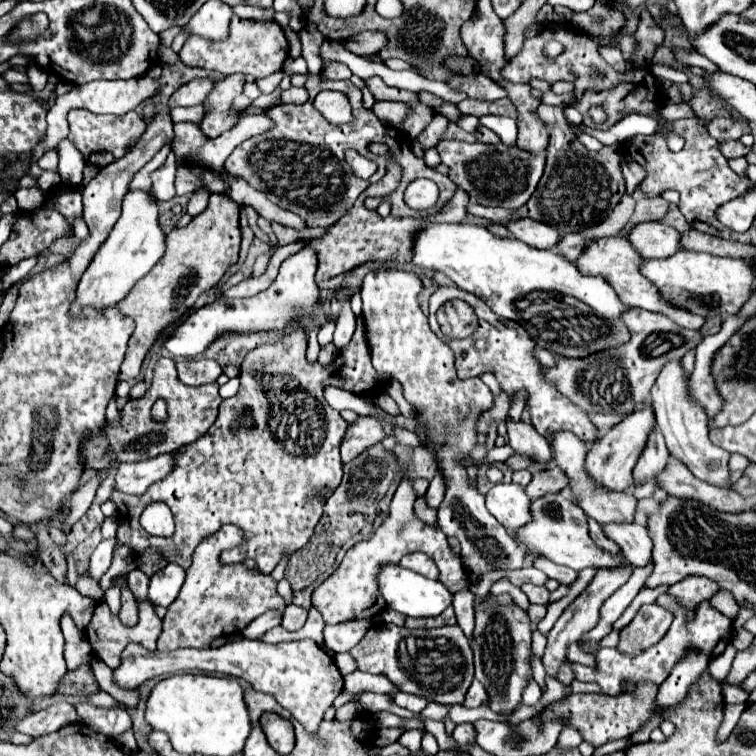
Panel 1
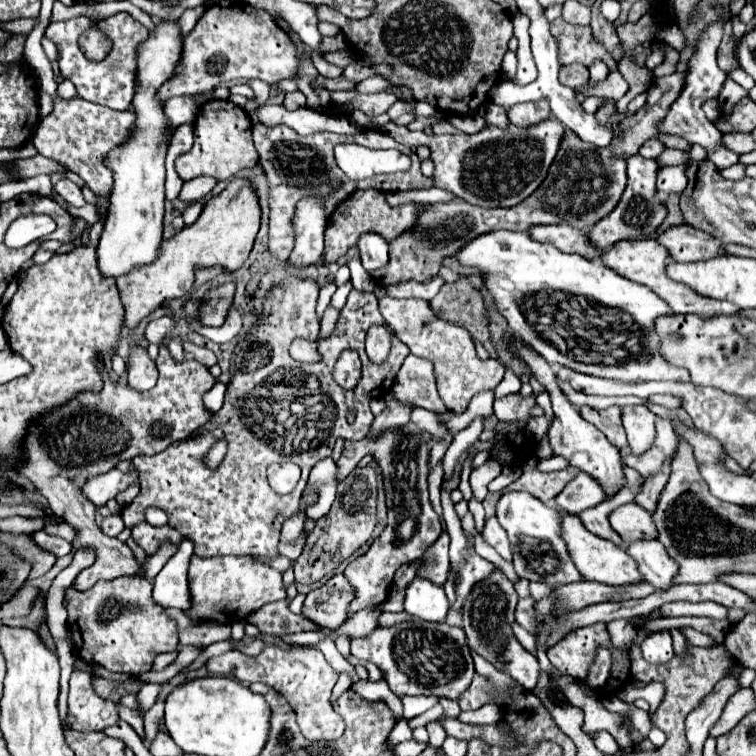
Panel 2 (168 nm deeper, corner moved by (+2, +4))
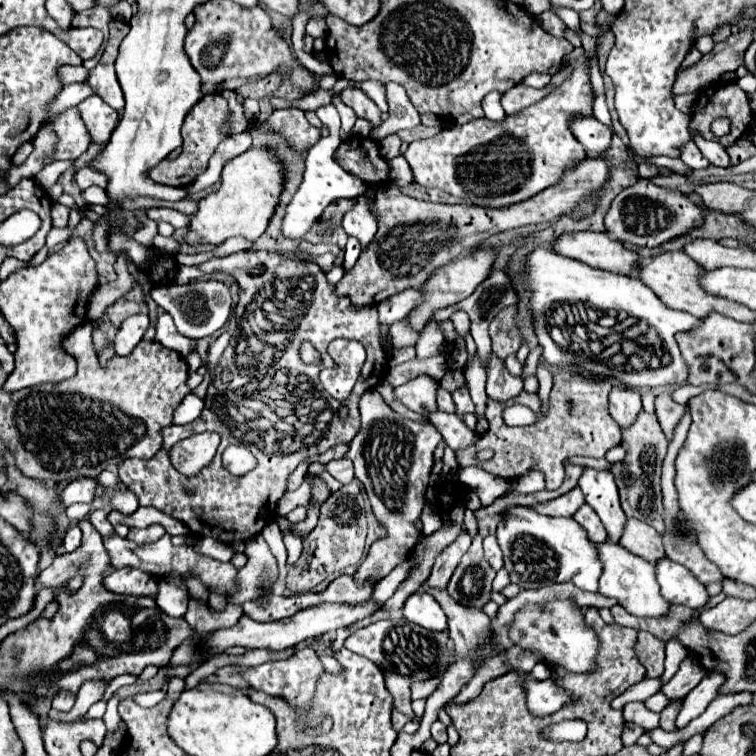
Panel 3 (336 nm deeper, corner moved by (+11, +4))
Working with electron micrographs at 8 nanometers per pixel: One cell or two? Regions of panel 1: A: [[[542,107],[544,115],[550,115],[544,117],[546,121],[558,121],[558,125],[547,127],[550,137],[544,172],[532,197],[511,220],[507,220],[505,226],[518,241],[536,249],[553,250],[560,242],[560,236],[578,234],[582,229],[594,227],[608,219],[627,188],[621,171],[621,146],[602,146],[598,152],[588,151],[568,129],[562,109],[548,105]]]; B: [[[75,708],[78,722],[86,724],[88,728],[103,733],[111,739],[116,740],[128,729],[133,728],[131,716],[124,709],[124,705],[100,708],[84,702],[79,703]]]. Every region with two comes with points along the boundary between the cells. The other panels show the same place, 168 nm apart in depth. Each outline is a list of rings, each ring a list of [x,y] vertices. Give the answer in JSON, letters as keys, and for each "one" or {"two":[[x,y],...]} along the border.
{"A":{"two":[[512,219],[529,216],[542,223],[549,224],[560,235]]},"B":"one"}

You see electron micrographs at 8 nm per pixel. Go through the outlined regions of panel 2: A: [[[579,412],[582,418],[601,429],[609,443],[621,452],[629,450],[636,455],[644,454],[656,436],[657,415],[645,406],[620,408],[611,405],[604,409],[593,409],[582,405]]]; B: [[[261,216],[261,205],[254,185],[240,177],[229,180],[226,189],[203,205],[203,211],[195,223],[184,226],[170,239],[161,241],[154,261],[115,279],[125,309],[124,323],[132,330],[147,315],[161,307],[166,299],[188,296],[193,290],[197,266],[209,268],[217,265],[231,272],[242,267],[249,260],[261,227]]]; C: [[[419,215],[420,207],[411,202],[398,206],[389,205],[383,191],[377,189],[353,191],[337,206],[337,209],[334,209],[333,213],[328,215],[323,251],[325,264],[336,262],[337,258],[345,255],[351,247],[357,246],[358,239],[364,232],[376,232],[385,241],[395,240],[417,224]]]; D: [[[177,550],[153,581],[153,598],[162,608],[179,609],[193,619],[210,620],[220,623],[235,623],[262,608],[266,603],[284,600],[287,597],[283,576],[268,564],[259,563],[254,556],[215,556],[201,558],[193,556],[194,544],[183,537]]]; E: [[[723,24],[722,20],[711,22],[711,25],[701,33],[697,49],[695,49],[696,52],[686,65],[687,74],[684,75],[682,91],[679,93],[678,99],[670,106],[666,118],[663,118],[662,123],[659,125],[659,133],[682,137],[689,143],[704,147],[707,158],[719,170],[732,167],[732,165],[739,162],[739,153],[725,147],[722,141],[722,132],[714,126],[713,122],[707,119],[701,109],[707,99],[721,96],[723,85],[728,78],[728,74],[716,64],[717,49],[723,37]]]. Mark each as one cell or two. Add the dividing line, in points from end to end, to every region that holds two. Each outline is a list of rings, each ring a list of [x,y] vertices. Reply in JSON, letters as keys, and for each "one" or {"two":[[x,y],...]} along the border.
{"A":{"two":[[621,408],[620,418],[629,449]]},"B":"one","C":"one","D":{"two":[[193,556],[189,560],[186,573],[190,605],[184,611]]},"E":"one"}

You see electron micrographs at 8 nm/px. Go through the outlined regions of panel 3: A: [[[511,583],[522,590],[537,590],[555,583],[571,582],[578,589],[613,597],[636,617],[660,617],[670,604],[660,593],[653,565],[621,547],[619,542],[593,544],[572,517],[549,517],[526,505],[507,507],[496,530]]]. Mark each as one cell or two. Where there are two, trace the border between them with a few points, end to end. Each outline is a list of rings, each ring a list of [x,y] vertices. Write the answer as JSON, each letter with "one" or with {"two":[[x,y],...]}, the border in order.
{"A":{"two":[[595,544],[594,549],[601,565],[597,582],[598,591]]}}

